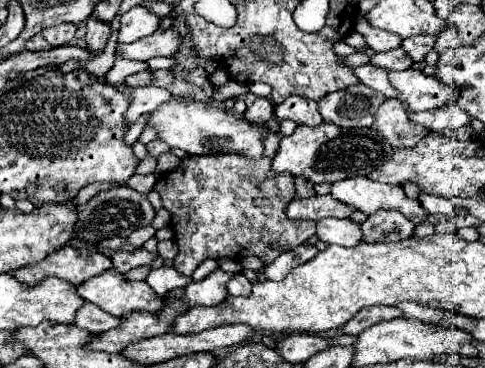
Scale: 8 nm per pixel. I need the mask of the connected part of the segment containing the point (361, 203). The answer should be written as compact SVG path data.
M353 177L353 179L343 179L337 183L331 183L329 193L337 201L347 203L367 215L375 213L377 209L395 209L395 211L403 213L415 225L419 225L427 215L427 211L421 207L421 203L409 199L401 187L377 183L367 177Z

